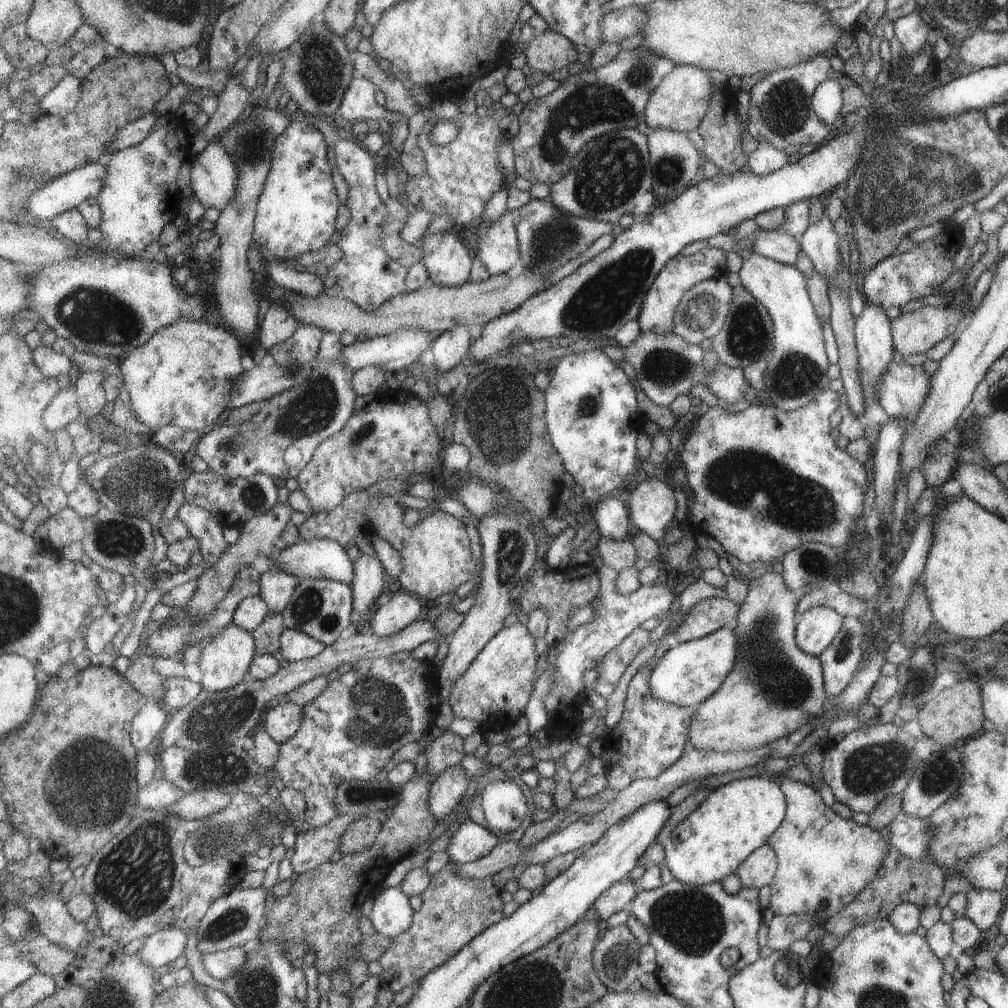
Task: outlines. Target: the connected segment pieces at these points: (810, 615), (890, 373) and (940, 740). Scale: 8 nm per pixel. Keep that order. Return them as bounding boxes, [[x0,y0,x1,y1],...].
[[795,608,843,656],[873,360,929,426],[917,678,985,748]]

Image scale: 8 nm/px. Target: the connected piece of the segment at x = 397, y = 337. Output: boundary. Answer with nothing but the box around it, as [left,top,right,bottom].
[343,326,441,374]

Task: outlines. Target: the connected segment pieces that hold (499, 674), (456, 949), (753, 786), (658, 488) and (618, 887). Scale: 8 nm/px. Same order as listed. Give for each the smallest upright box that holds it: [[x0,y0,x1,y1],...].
[[451,622,539,756],[377,862,505,994],[663,778,783,886],[629,478,677,544],[593,878,639,920]]

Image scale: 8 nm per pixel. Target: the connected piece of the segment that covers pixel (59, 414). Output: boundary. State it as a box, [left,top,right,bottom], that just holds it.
[41,380,81,434]

